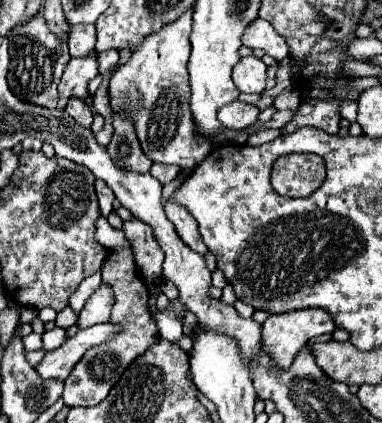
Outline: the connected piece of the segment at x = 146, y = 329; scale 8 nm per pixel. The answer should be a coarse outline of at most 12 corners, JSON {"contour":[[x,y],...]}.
{"contour":[[129,247],[107,253],[113,289],[107,343],[65,381],[69,407],[99,405],[123,371],[159,339],[151,293]]}

